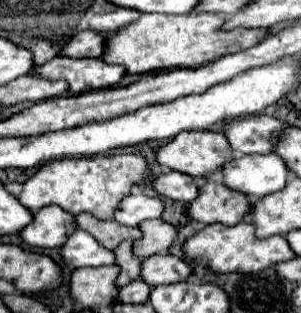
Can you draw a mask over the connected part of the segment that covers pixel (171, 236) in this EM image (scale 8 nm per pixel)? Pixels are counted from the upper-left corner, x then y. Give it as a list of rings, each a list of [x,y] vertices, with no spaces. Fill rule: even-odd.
[[[162,219],[144,221],[138,225],[138,229],[142,231],[142,237],[134,241],[132,253],[140,259],[146,259],[156,253],[164,253],[170,247],[170,243],[176,239],[176,229],[164,223]]]

